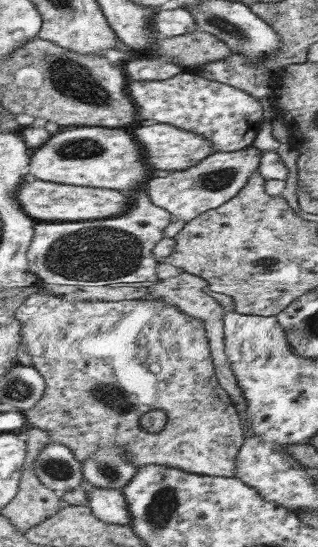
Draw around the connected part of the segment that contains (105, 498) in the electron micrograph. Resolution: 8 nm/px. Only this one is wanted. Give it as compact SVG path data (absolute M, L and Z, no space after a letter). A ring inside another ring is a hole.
M85 481L80 488L86 494L87 507L103 522L129 525L130 513L126 506L125 496L120 489L108 489L107 487L94 487Z

